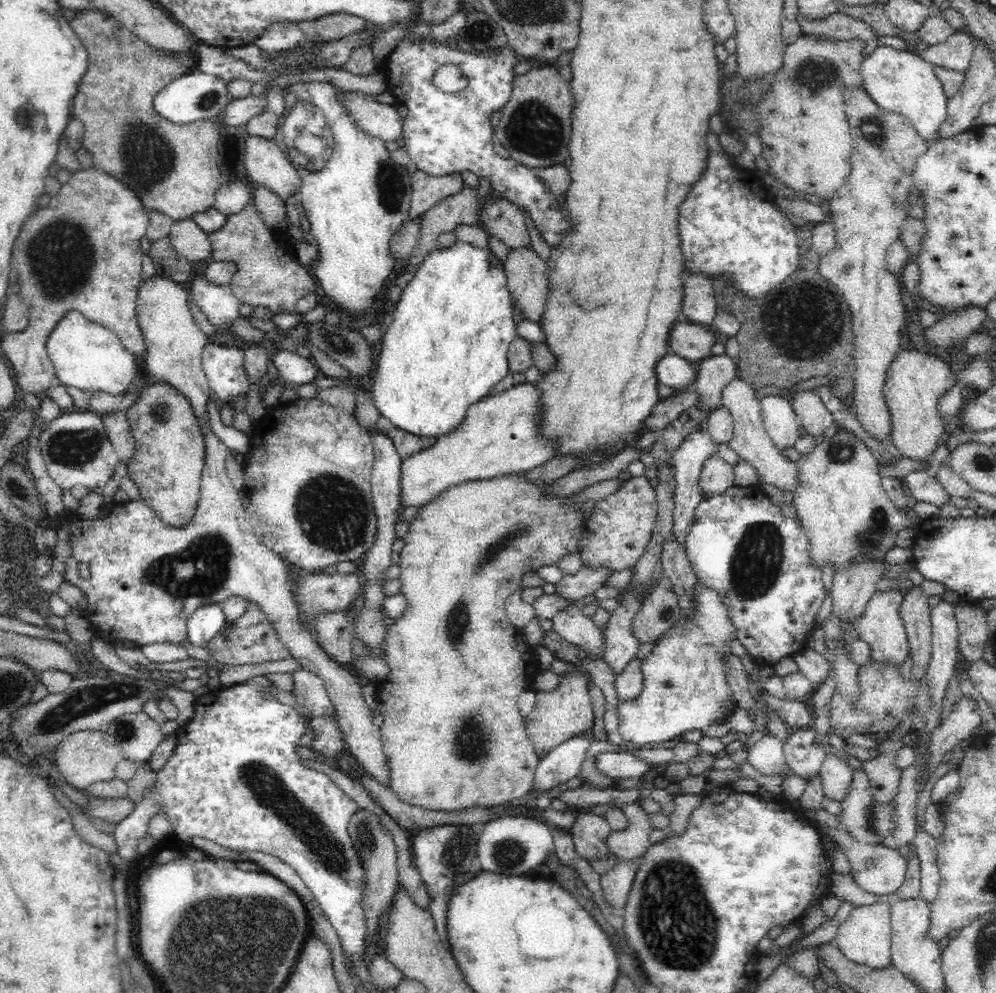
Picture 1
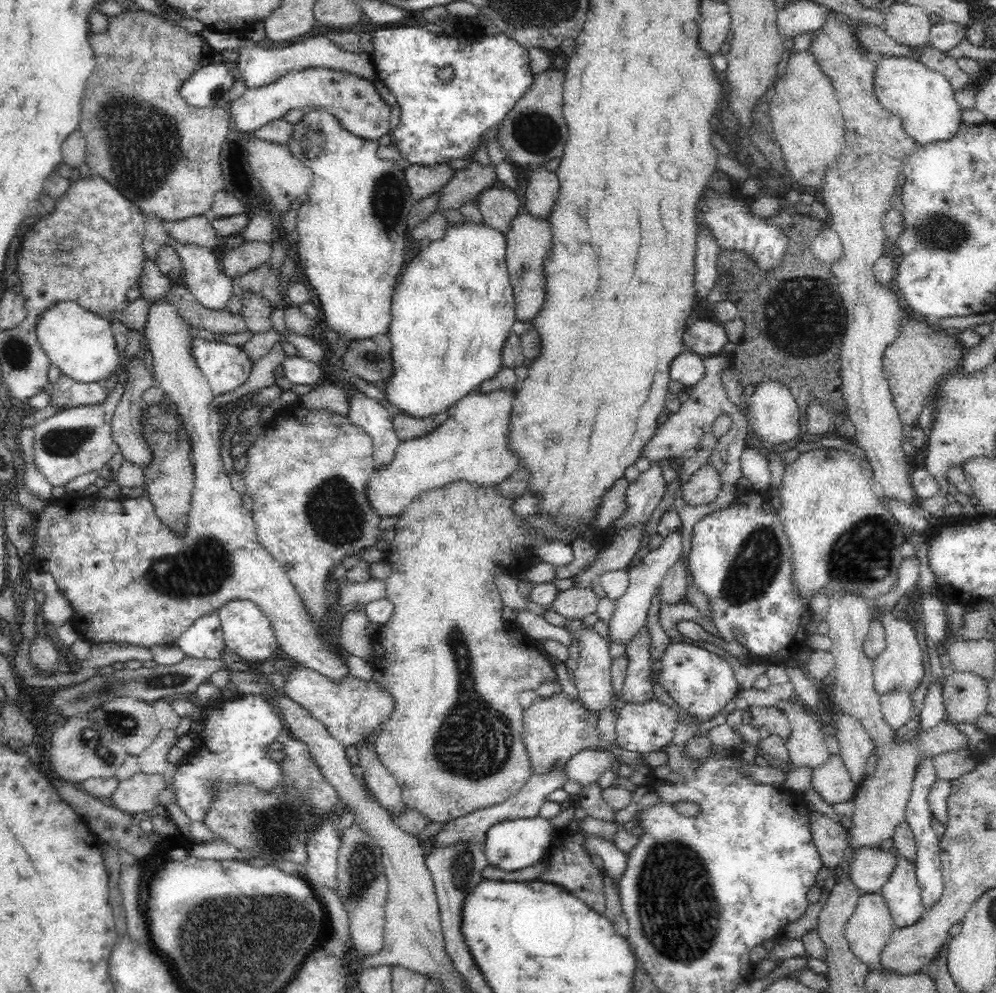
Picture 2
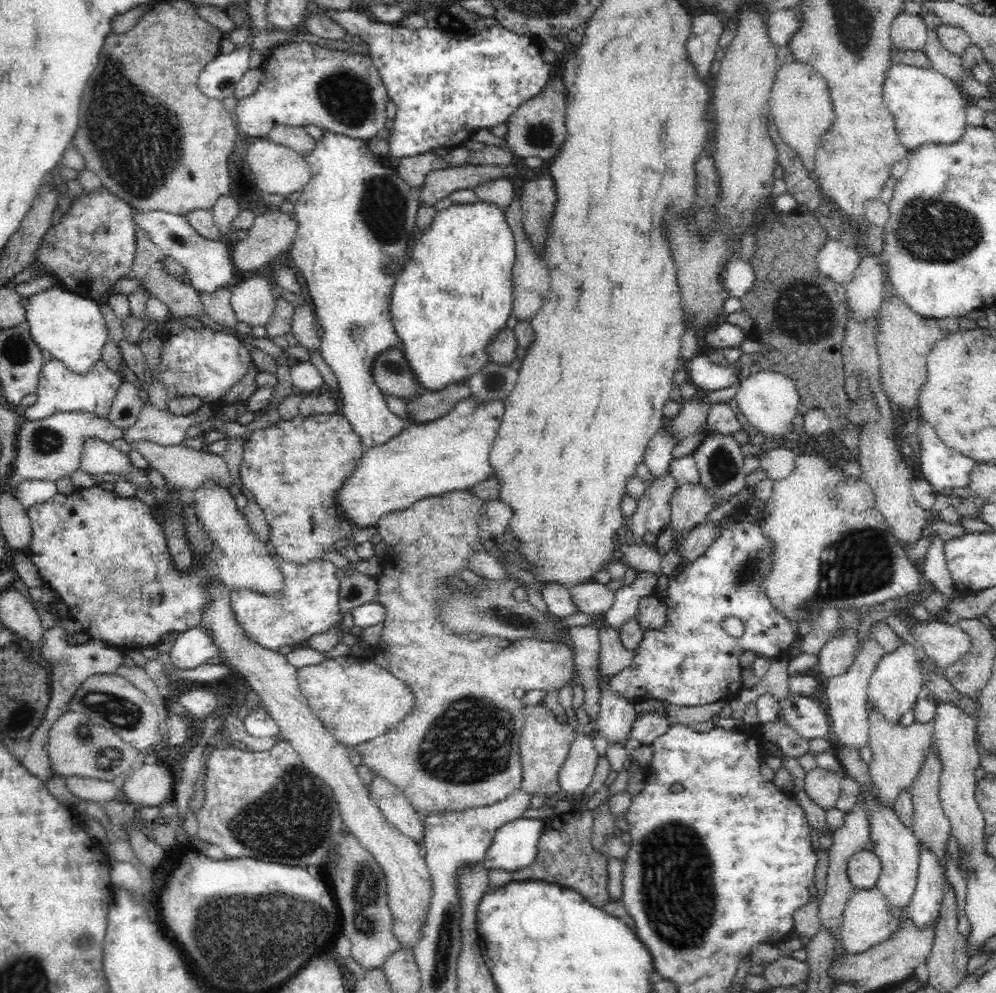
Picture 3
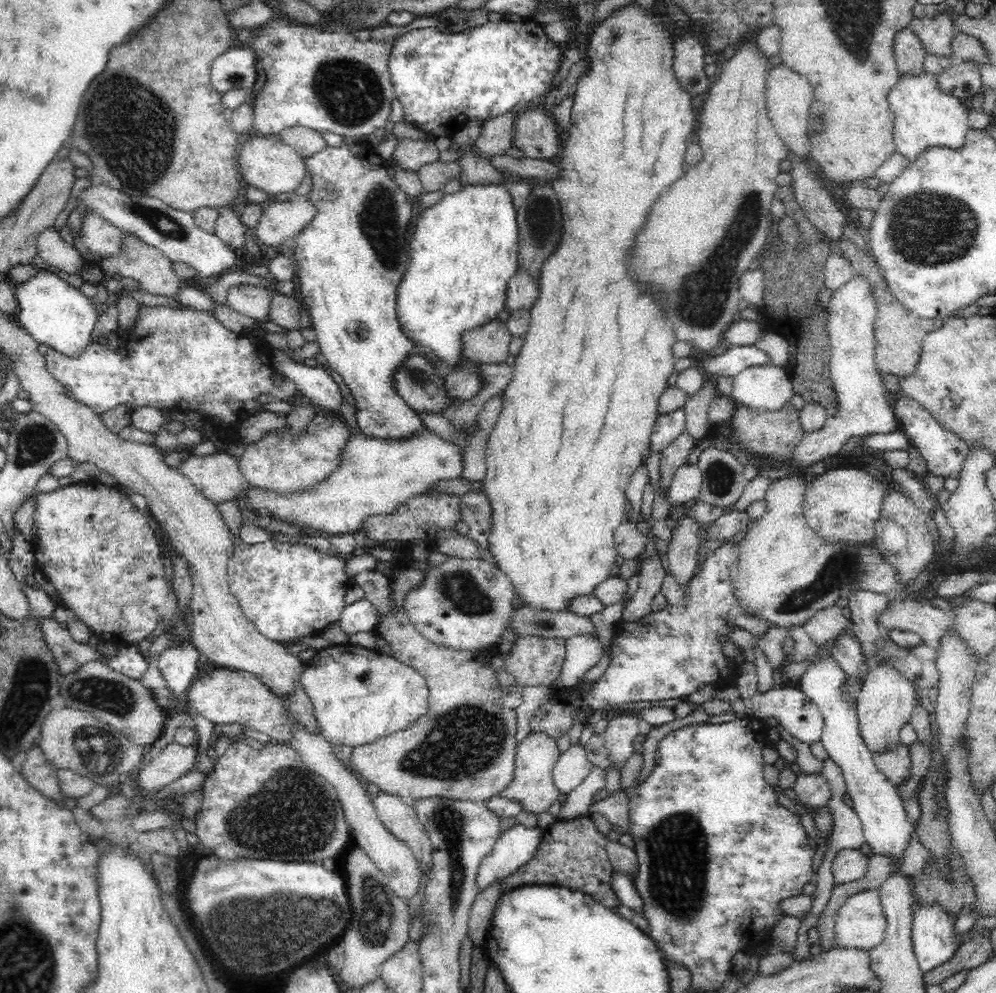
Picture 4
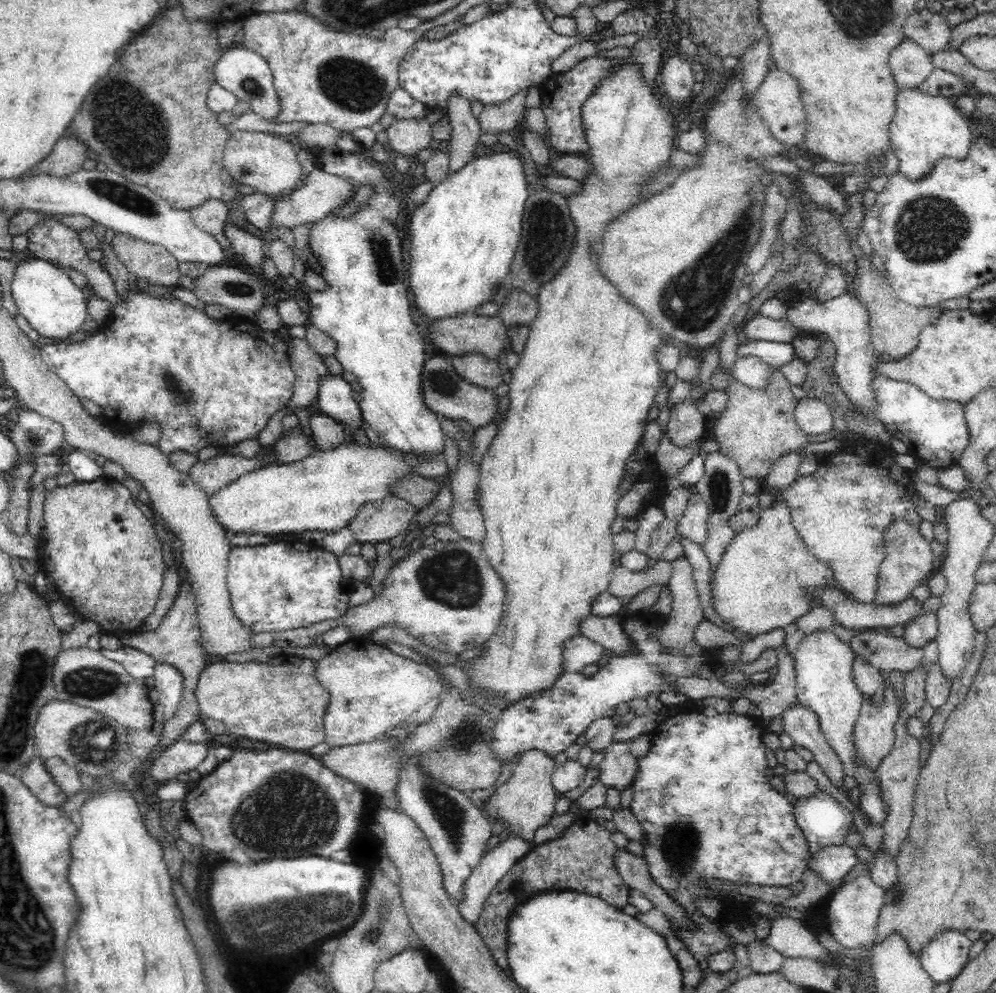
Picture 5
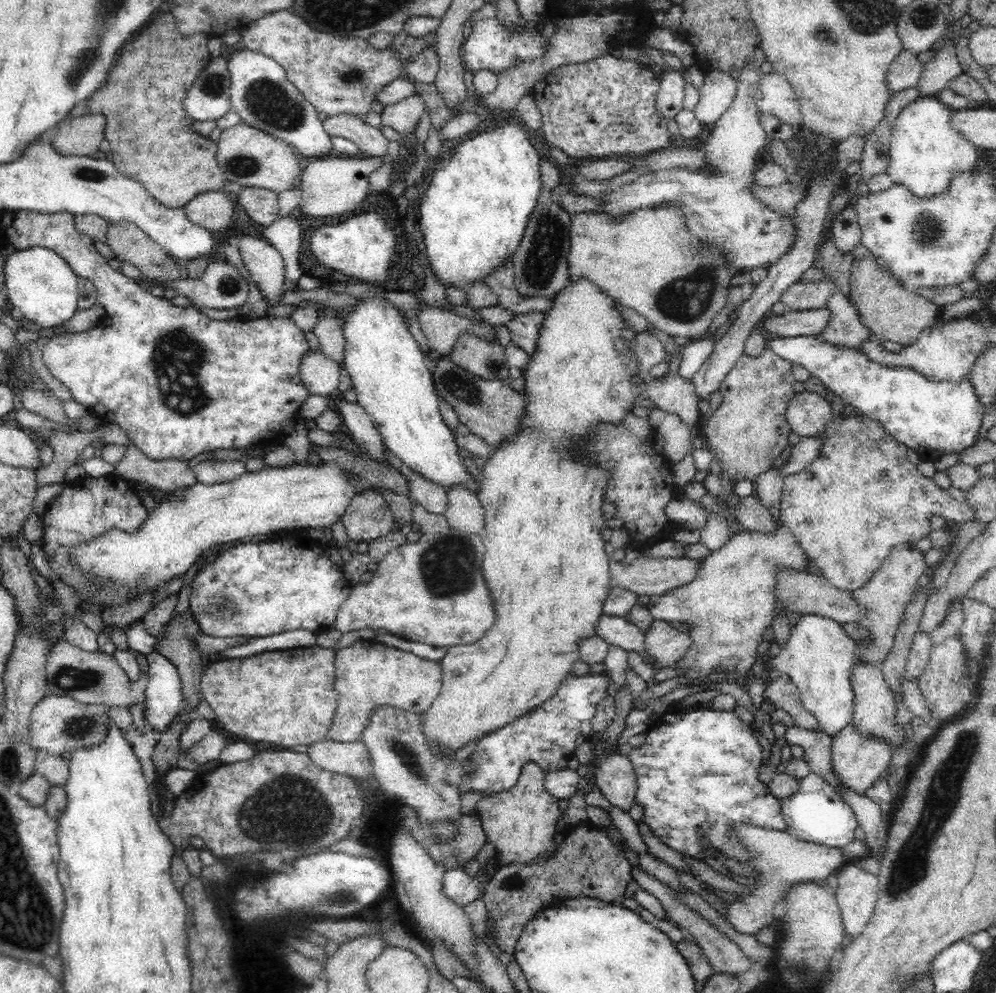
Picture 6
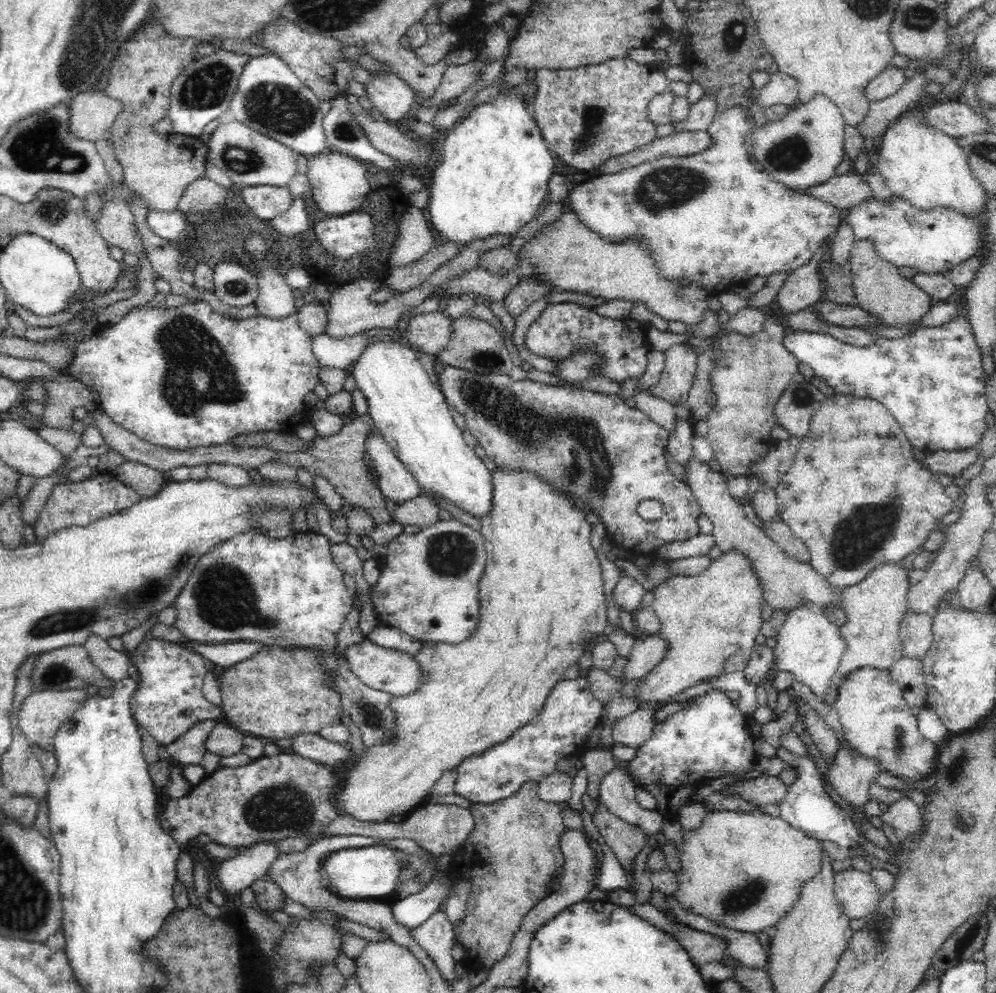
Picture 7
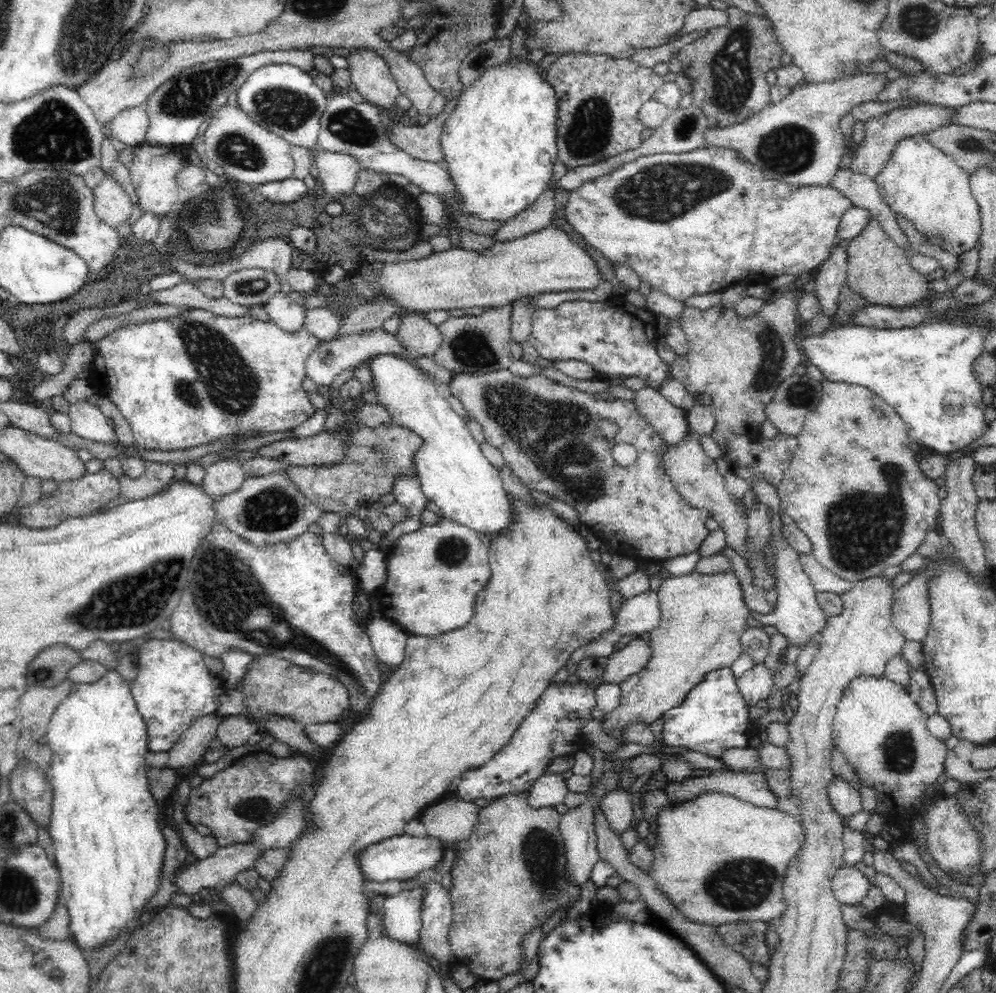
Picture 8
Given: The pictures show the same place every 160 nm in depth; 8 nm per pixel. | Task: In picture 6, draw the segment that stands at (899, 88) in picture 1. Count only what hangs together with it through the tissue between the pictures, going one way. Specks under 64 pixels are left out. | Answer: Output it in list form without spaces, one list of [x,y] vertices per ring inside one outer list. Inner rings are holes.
[[[937,95],[920,97],[900,110],[894,124],[890,126],[890,164],[887,174],[893,184],[904,184],[918,198],[940,195],[949,190],[954,170],[967,172],[980,161],[979,149],[951,126],[951,114],[952,109],[943,104]]]

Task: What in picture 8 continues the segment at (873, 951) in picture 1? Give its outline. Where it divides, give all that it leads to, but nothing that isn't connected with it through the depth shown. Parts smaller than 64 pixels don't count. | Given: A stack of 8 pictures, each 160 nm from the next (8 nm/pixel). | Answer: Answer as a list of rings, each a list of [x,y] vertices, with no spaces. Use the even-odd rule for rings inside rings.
[[[845,866],[838,871],[832,880],[835,900],[841,905],[859,906],[868,896],[873,885],[861,871]]]

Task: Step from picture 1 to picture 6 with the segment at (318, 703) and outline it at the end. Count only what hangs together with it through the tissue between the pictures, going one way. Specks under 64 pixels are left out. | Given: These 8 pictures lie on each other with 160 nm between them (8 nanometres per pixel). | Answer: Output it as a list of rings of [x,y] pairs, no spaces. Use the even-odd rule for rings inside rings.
[[[374,639],[354,642],[334,654],[334,688],[338,695],[328,738],[336,742],[362,740],[364,729],[371,723],[373,710],[394,707],[418,716],[425,713],[442,686],[442,666],[412,653],[386,646]]]

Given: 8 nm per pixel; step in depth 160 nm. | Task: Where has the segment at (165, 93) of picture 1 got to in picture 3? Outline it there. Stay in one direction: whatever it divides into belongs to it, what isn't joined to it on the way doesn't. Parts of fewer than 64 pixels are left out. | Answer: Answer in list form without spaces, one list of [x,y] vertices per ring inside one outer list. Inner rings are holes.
[[[247,40],[246,45],[236,49],[232,54],[219,55],[206,64],[198,74],[198,90],[206,97],[223,101],[232,97],[242,75],[250,68],[253,40]]]

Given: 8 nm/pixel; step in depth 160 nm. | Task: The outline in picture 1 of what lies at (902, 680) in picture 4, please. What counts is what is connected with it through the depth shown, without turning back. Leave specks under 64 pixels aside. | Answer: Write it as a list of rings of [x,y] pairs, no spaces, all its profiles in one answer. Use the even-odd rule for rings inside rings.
[[[876,591],[870,596],[870,600],[866,602],[862,614],[858,618],[854,618],[854,620],[848,620],[848,623],[854,629],[857,639],[866,642],[868,647],[870,647],[871,659],[876,662],[891,660],[894,662],[894,665],[902,665],[906,654],[909,652],[906,631],[899,615],[901,602],[902,591]]]

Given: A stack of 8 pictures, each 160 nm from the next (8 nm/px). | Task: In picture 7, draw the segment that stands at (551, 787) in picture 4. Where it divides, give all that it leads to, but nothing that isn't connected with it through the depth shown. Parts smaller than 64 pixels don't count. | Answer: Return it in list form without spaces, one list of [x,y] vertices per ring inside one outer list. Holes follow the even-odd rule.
[[[526,780],[506,799],[486,804],[471,803],[468,808],[474,819],[474,828],[452,859],[450,871],[461,881],[470,883],[466,917],[455,932],[456,939],[465,948],[462,965],[470,971],[478,971],[483,966],[489,971],[506,956],[522,918],[547,896],[551,881],[563,872],[565,858],[559,845],[560,837],[566,831],[561,817],[563,805],[544,802],[538,796],[538,785],[535,780]]]

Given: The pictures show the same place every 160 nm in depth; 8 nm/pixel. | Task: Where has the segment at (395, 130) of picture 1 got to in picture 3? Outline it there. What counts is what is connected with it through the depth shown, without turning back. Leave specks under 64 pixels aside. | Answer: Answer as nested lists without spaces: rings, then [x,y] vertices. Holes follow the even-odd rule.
[[[306,42],[279,45],[265,58],[265,81],[250,96],[238,99],[232,113],[236,126],[248,136],[264,138],[276,126],[312,125],[367,142],[385,128],[389,100],[372,64],[368,54],[338,52]]]

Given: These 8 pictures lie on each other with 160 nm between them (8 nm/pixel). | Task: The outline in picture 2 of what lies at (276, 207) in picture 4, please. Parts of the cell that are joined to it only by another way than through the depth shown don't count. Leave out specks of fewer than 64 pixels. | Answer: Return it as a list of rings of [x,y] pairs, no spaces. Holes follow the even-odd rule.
[[[249,241],[238,248],[230,249],[221,257],[220,271],[230,280],[242,276],[256,266],[269,262],[272,242]]]

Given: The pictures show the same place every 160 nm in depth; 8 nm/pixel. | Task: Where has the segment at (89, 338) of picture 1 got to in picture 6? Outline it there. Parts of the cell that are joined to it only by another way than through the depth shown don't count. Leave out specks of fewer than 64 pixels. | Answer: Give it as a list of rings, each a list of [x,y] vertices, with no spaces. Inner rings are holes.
[[[42,247],[16,250],[5,259],[7,298],[28,321],[40,328],[61,328],[80,310],[77,305],[79,276],[60,255]]]

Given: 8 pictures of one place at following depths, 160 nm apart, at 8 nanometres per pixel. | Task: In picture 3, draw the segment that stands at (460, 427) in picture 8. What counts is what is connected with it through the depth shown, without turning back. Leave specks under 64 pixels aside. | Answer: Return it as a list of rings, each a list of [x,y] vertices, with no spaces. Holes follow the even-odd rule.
[[[322,128],[322,136],[314,140],[314,150],[310,154],[303,156],[305,161],[309,164],[311,168],[311,177],[308,184],[305,186],[302,192],[302,197],[294,205],[294,221],[296,221],[296,236],[294,242],[290,246],[290,252],[292,255],[292,260],[299,268],[306,284],[308,285],[308,292],[310,293],[310,298],[312,298],[312,304],[314,304],[314,312],[318,324],[322,326],[322,337],[319,349],[321,350],[324,360],[328,363],[328,366],[333,370],[336,375],[337,382],[340,388],[340,396],[342,396],[341,412],[346,420],[350,422],[352,429],[358,437],[360,437],[363,446],[367,448],[378,448],[392,439],[396,438],[398,434],[402,433],[405,429],[405,422],[398,416],[395,416],[387,408],[383,398],[383,392],[379,390],[378,386],[375,386],[374,381],[372,381],[372,358],[378,354],[378,352],[384,352],[392,346],[400,347],[400,339],[394,330],[394,325],[392,324],[390,318],[390,305],[391,305],[391,294],[393,286],[398,278],[398,275],[402,272],[403,266],[407,262],[408,256],[406,255],[406,250],[408,248],[408,242],[410,242],[410,234],[414,230],[415,220],[417,215],[419,192],[414,191],[411,186],[408,186],[399,177],[397,171],[394,171],[389,163],[389,158],[379,157],[374,155],[369,147],[366,145],[366,141],[357,138],[350,138],[344,134],[338,134],[332,132],[331,130],[326,130]]]

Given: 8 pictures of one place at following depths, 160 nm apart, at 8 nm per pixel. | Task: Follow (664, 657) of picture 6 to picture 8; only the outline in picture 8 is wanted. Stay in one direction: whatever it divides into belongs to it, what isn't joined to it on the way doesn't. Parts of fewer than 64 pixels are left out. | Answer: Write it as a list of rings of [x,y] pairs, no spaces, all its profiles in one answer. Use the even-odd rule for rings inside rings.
[[[637,636],[631,640],[620,652],[613,652],[608,659],[605,674],[600,680],[592,680],[589,685],[596,688],[601,684],[622,684],[632,678],[634,674],[640,674],[646,664],[650,662],[653,652],[649,643]]]

